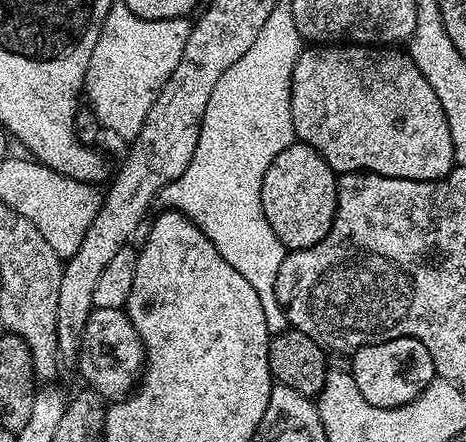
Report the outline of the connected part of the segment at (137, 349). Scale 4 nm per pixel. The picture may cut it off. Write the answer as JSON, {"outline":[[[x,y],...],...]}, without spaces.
{"outline":[[[95,307],[90,312],[82,334],[82,346],[76,356],[78,371],[86,382],[83,384],[89,385],[107,400],[117,401],[139,382],[145,358],[145,346],[123,308]]]}

